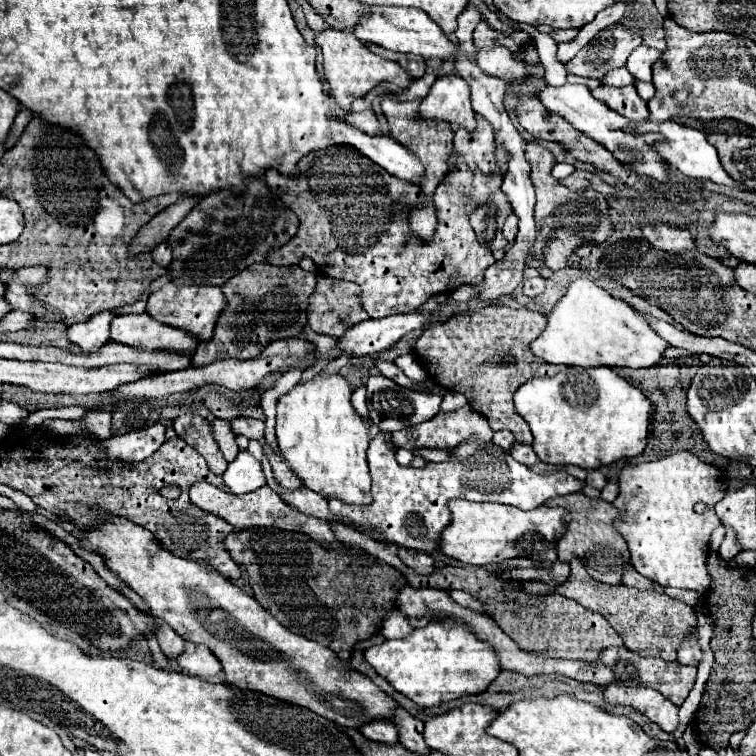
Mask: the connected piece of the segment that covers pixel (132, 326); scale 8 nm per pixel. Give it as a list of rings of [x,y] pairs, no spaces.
[[[149,312],[115,316],[110,325],[110,332],[112,341],[145,350],[165,348],[175,352],[195,352],[195,346],[199,342],[187,330],[157,322],[155,318],[151,318]]]

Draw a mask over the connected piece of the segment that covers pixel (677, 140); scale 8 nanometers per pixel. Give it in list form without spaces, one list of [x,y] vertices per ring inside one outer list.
[[[645,120],[645,122],[633,122],[633,130],[637,130],[637,134],[647,134],[647,132],[657,132],[663,136],[663,140],[655,142],[655,150],[661,154],[661,158],[665,162],[669,162],[673,168],[677,168],[681,174],[685,176],[691,176],[691,178],[709,178],[713,180],[715,184],[725,184],[725,186],[739,186],[733,178],[727,176],[727,172],[723,170],[719,158],[717,158],[717,150],[707,142],[705,134],[695,130],[695,128],[689,128],[689,126],[683,126],[679,122],[673,122],[673,120],[665,120],[665,122],[651,122],[651,120]]]

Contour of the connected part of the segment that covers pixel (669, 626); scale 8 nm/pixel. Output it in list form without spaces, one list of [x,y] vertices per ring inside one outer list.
[[[573,558],[571,562],[571,574],[567,582],[557,586],[557,592],[577,600],[581,606],[603,614],[609,624],[615,628],[615,632],[623,638],[625,648],[631,652],[643,654],[643,656],[657,656],[663,660],[675,660],[677,658],[677,646],[683,640],[683,636],[689,632],[689,628],[695,624],[695,610],[687,606],[685,602],[679,602],[675,598],[669,598],[667,594],[659,592],[641,592],[637,588],[629,588],[625,584],[611,586],[593,580],[583,564]]]

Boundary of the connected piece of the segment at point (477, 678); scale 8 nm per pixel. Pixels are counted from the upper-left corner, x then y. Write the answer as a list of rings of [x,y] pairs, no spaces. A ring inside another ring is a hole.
[[[453,620],[429,622],[407,638],[385,640],[379,646],[371,646],[365,650],[365,660],[397,692],[425,708],[483,692],[501,672],[495,650],[489,644],[479,642],[467,626]]]

